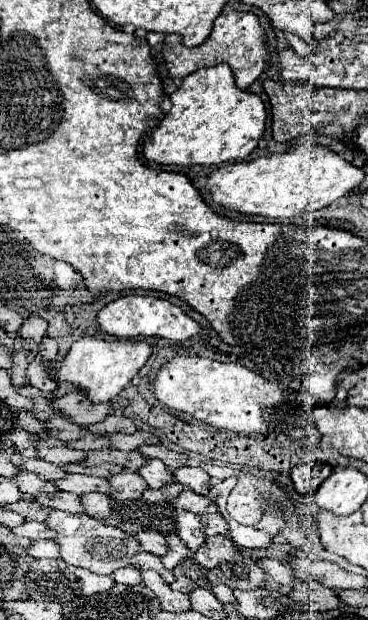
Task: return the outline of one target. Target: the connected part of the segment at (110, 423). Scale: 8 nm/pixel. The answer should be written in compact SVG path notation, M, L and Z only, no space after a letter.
M109 415L107 419L99 421L99 423L93 423L87 427L89 433L95 433L95 435L105 435L105 433L113 433L113 431L119 431L119 433L135 433L135 425L131 419L123 417L123 415Z

